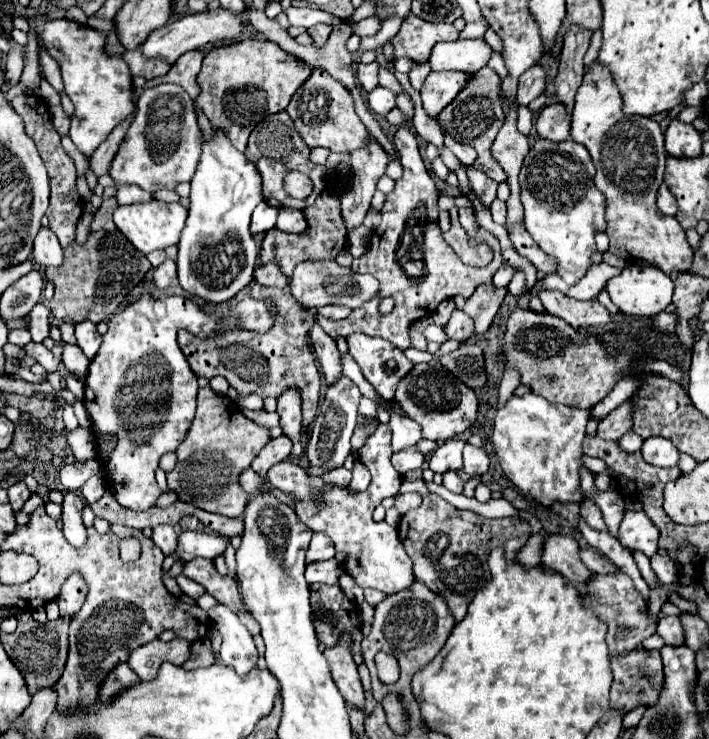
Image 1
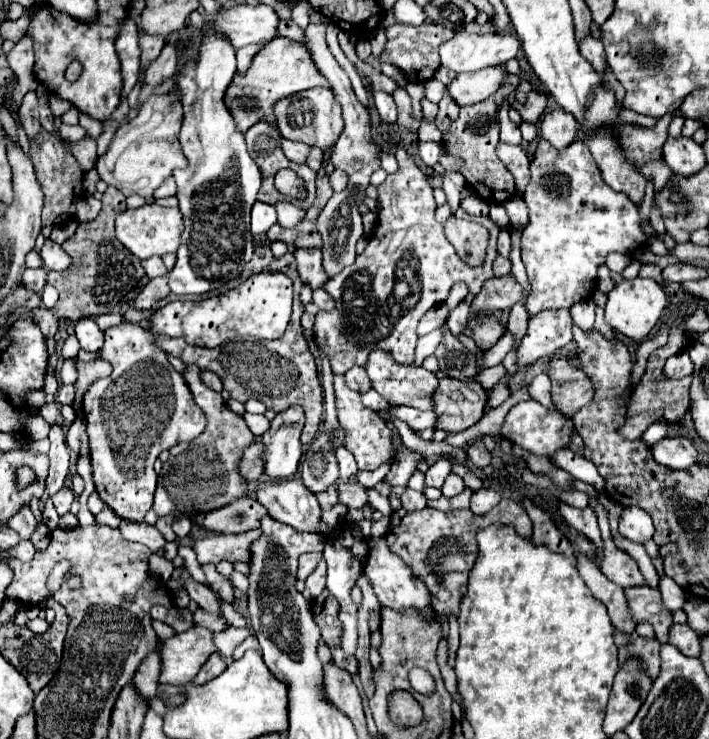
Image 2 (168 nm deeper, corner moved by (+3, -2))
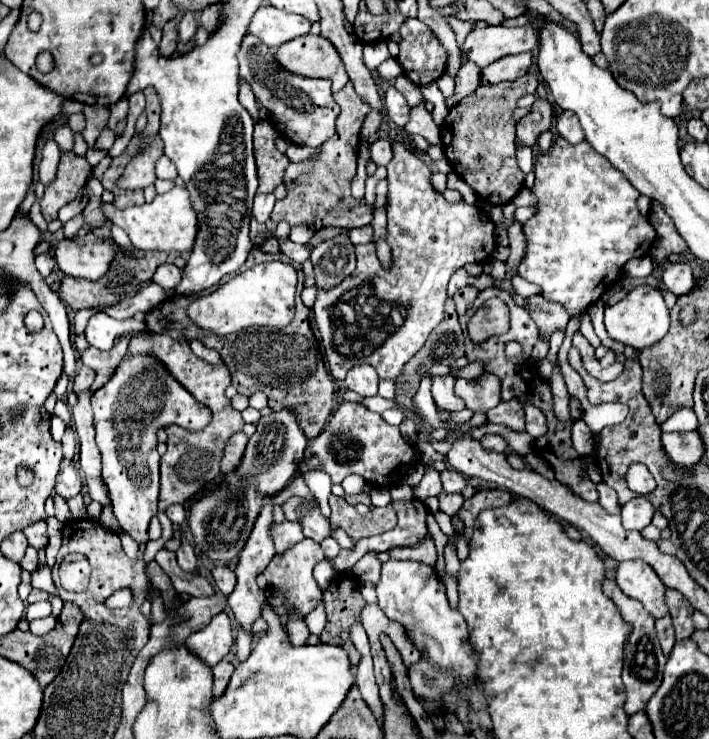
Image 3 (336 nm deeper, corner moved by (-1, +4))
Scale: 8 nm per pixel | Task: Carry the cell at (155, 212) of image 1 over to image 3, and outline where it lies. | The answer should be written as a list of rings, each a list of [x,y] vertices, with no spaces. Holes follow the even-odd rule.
[[[176,186],[170,192],[156,196],[152,202],[126,210],[116,210],[116,216],[112,220],[116,226],[124,228],[126,234],[130,236],[130,242],[144,252],[148,250],[190,252],[192,240],[196,236],[196,214],[192,212],[192,204],[188,202],[188,190]]]

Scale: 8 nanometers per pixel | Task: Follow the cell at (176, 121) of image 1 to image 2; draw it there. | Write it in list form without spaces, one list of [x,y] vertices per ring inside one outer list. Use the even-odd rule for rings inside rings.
[[[148,96],[142,104],[136,118],[128,124],[122,124],[112,138],[106,154],[98,158],[96,170],[100,178],[118,188],[124,196],[140,194],[144,198],[152,198],[152,192],[172,176],[172,170],[186,168],[188,160],[184,158],[178,144],[178,130],[182,120],[182,106],[174,104],[174,100],[166,96]]]

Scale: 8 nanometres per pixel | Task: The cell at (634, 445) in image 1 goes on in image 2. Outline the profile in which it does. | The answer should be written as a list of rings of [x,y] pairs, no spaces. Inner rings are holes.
[[[654,422],[654,424],[642,434],[642,440],[652,446],[652,444],[660,442],[664,436],[668,438],[668,426],[670,426],[670,422]]]

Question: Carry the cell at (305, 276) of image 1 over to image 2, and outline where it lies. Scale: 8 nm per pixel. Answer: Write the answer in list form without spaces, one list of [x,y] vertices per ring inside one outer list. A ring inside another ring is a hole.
[[[298,248],[294,256],[304,284],[310,284],[312,288],[322,288],[328,282],[328,276],[322,268],[322,252],[318,248]]]

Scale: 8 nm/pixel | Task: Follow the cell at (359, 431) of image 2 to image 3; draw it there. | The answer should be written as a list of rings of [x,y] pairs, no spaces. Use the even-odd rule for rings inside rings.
[[[342,402],[332,414],[328,426],[316,440],[310,440],[300,470],[320,468],[332,476],[334,484],[340,484],[348,474],[360,474],[368,484],[378,488],[388,488],[402,480],[416,460],[414,446],[406,444],[396,426],[384,422],[376,412],[370,412],[364,404]]]

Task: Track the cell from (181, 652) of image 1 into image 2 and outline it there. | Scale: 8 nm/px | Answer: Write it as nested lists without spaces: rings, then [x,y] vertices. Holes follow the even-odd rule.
[[[192,626],[182,634],[174,634],[160,646],[162,656],[160,684],[182,686],[192,682],[212,654],[216,654],[212,630]]]

